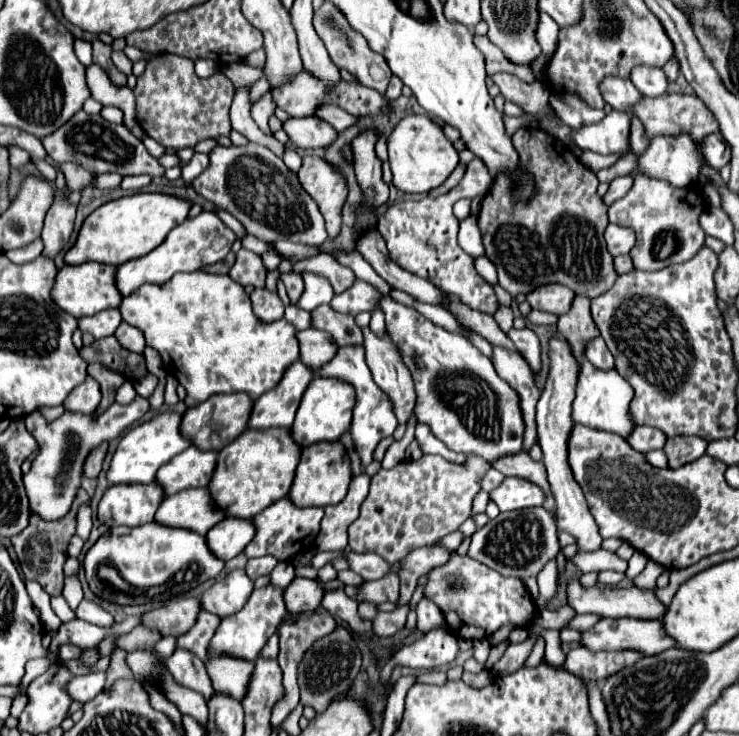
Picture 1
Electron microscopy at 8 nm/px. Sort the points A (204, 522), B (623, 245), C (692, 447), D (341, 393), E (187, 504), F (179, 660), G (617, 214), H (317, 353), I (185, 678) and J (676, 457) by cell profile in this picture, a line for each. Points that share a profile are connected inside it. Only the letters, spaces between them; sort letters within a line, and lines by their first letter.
A E
B
C J
D
F I
G
H

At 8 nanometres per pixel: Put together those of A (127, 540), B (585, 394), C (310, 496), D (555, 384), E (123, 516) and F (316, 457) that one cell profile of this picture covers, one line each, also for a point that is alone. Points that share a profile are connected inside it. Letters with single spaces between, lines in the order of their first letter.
A
B
C F
D
E

